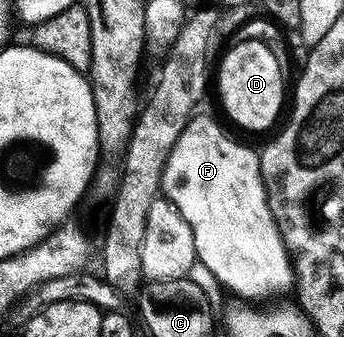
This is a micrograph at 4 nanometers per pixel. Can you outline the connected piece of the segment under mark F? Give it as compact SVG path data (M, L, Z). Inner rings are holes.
M199 115L189 119L166 161L160 181L163 198L169 199L182 213L186 225L190 225L199 266L204 266L218 282L246 297L266 295L277 288L289 290L294 283L294 264L268 208L259 154L231 139L214 120Z

